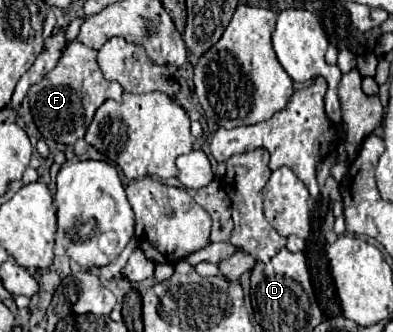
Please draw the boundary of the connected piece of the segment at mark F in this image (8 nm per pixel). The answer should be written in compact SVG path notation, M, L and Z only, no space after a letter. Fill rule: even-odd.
M74 40L66 46L60 62L54 70L50 70L42 82L32 84L28 90L28 102L34 116L34 124L42 132L46 140L74 144L84 138L88 124L94 118L94 112L104 100L122 100L122 86L118 82L110 82L102 76L102 70L96 62L96 50L84 46Z

